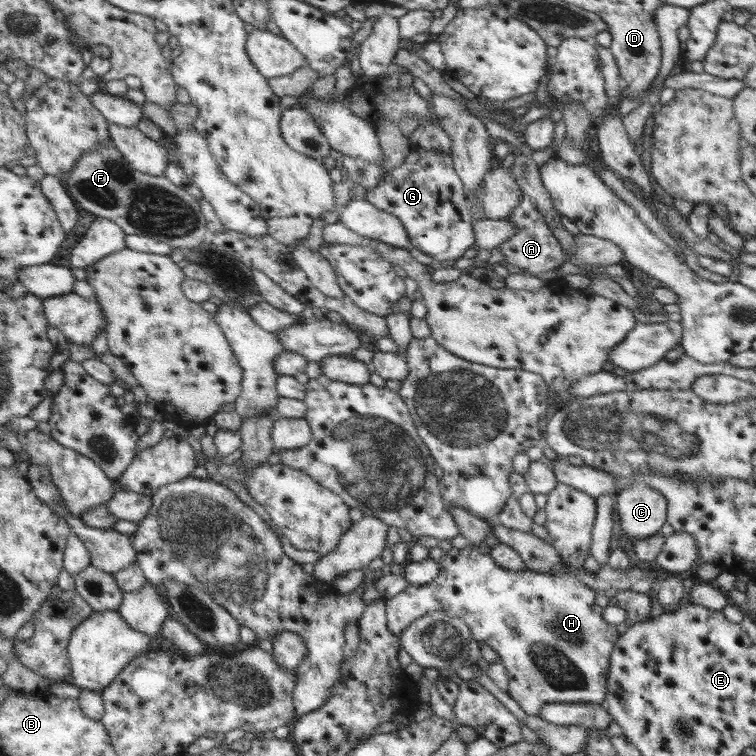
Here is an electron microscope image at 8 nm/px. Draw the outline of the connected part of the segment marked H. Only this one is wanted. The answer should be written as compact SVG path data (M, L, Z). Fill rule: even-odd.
M451 548L448 550L441 561L442 572L436 581L428 585L411 585L402 592L400 595L386 600L387 611L389 616L389 622L391 630L394 630L400 638L403 637L404 632L408 626L412 626L419 618L436 612L437 610L447 610L458 618L463 618L464 622L468 625L468 628L472 631L472 636L479 644L484 643L491 646L501 658L501 662L506 667L509 676L509 685L507 693L522 707L522 710L526 714L532 716L539 716L541 706L548 704L549 702L566 702L566 703L592 703L594 705L604 706L606 693L607 693L607 678L608 669L610 664L610 655L614 648L615 642L619 639L618 629L616 625L607 623L602 617L603 608L596 604L596 596L578 580L576 575L572 574L540 574L530 569L525 571L511 571L507 567L500 566L499 563L495 562L495 559L490 554L482 554L473 549L458 549Z

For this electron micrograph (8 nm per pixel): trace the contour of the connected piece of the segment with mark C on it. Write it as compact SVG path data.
M636 484L626 486L615 496L615 518L631 539L658 535L667 522L667 500L652 486Z

